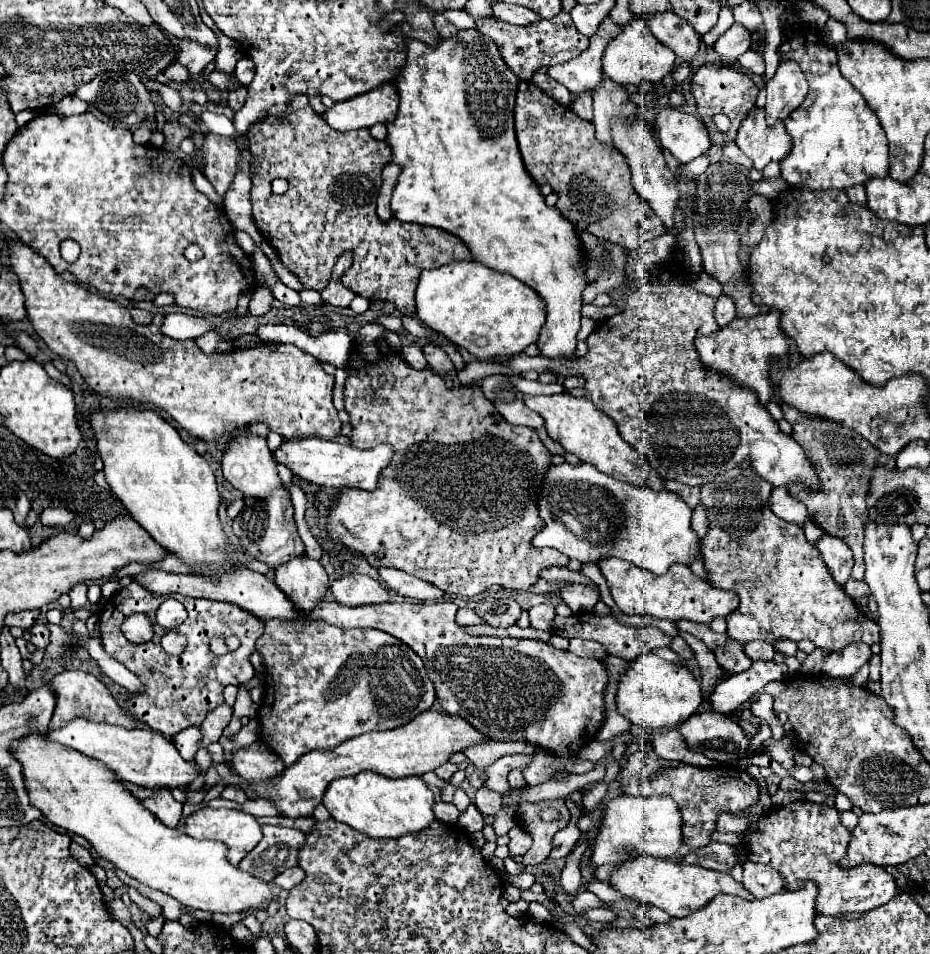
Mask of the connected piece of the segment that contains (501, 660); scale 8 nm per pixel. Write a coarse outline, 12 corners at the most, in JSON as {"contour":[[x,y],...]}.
{"contour":[[452,600],[310,620],[408,644],[448,714],[556,756],[592,742],[606,668],[478,638]]}

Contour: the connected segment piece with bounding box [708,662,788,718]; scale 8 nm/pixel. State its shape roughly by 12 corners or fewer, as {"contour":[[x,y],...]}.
{"contour":[[752,662],[720,682],[708,702],[714,712],[730,712],[772,680],[784,680],[788,668]]}

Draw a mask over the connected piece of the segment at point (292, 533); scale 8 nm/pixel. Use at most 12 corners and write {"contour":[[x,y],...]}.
{"contour":[[288,488],[244,498],[234,534],[278,568],[306,552]]}

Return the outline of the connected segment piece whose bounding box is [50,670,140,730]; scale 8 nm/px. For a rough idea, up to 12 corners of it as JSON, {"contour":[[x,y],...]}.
{"contour":[[80,670],[54,676],[50,728],[74,718],[134,730],[106,684]]}

